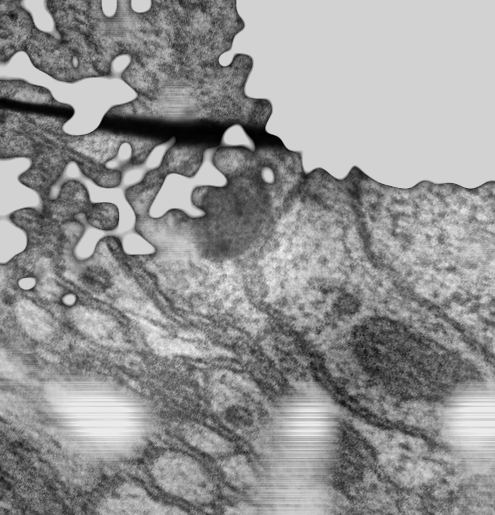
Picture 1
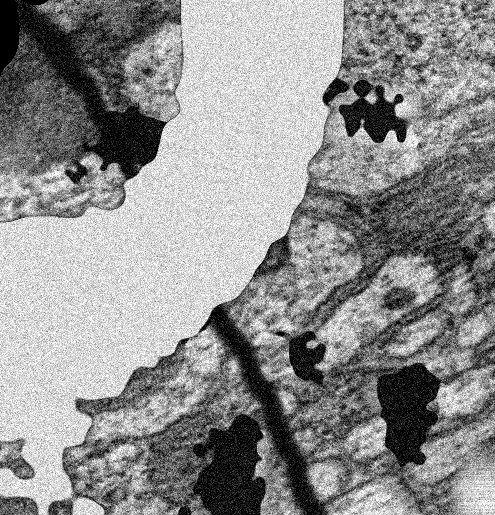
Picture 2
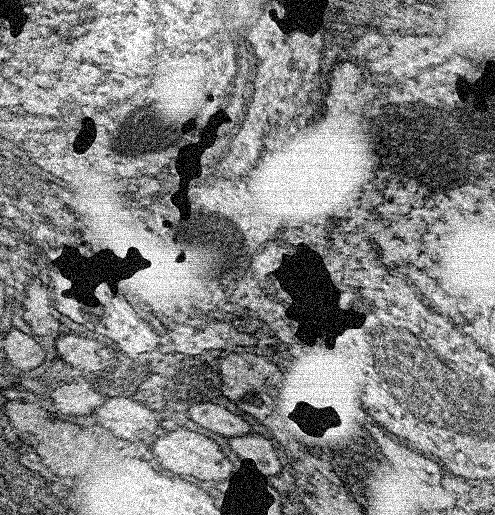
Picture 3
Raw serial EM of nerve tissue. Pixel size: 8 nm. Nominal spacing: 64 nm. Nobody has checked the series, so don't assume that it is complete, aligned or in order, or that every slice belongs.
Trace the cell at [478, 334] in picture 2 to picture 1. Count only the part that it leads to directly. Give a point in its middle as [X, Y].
[36, 322]

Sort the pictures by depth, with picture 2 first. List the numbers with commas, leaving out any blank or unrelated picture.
2, 3, 1

